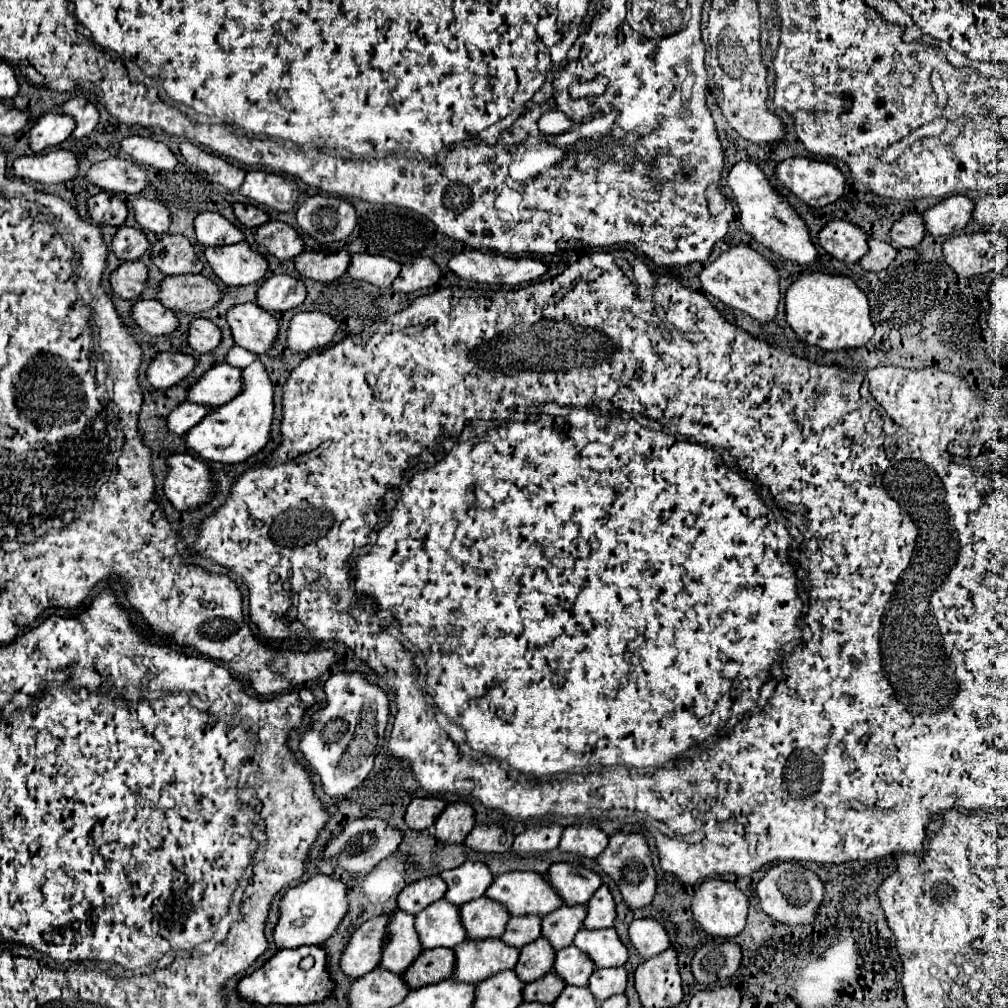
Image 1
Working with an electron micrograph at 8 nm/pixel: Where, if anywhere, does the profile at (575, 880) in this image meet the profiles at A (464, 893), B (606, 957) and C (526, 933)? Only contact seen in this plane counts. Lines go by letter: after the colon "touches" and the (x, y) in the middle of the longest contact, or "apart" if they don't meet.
A: apart
B: apart
C: apart

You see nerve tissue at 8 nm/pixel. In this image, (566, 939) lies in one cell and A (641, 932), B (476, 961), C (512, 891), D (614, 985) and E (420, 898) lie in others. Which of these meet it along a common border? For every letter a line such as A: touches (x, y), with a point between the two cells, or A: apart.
A: apart
B: apart
C: touches (553, 911)
D: apart
E: apart

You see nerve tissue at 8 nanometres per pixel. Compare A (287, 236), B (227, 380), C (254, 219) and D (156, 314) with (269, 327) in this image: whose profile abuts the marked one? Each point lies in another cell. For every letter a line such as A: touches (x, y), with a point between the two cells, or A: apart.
A: apart
B: apart
C: apart
D: apart

